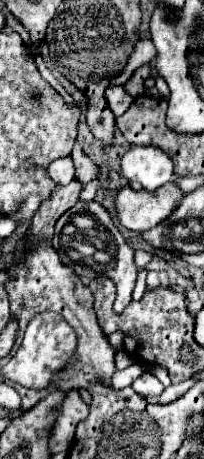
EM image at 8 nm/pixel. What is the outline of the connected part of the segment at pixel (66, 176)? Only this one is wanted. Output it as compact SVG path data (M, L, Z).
M59 158L55 162L49 164L47 168L47 176L59 184L59 186L67 186L75 176L73 176L73 160L71 158Z

